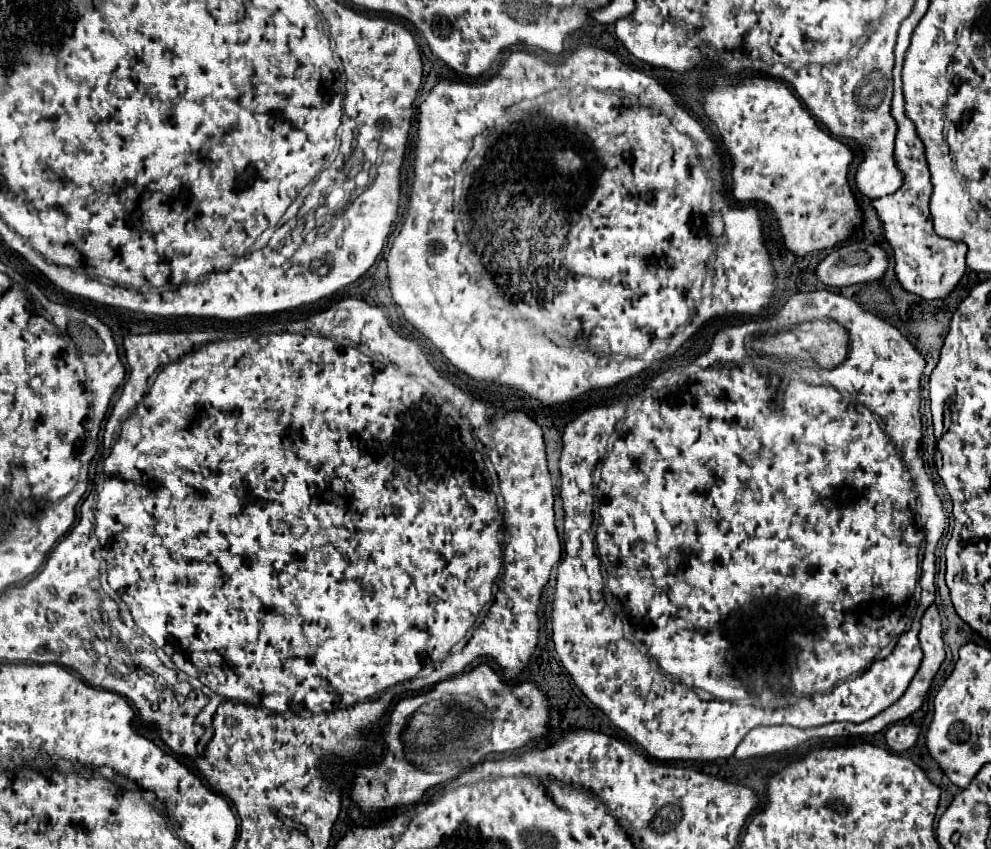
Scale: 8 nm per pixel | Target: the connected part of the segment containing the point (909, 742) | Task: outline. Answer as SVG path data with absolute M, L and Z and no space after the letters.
M896 724L896 726L890 726L884 734L884 740L888 744L890 750L894 752L904 752L908 750L910 746L914 746L916 738L918 738L918 726L914 724Z

